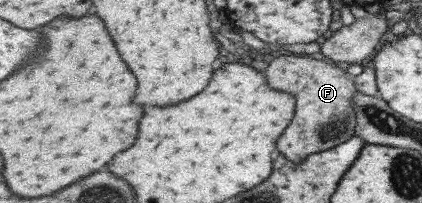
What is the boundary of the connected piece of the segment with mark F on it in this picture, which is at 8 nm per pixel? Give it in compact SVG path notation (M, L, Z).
M274 55L264 72L267 85L273 90L288 92L295 99L294 117L288 123L284 135L280 135L280 153L294 161L303 159L317 151L324 151L344 143L356 133L353 97L356 91L353 76L337 64L316 60L308 55Z

